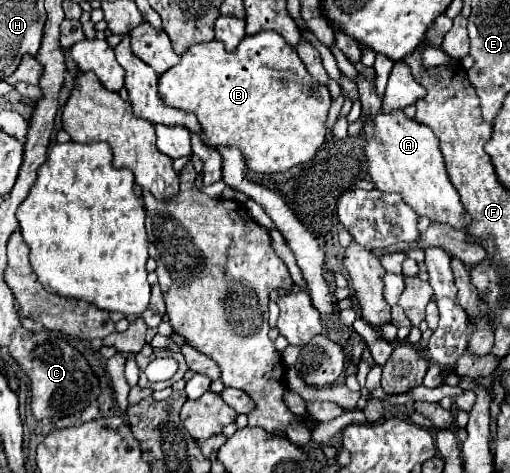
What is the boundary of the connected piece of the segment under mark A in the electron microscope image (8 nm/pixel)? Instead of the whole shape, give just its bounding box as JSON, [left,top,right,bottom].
[356,73,470,229]

